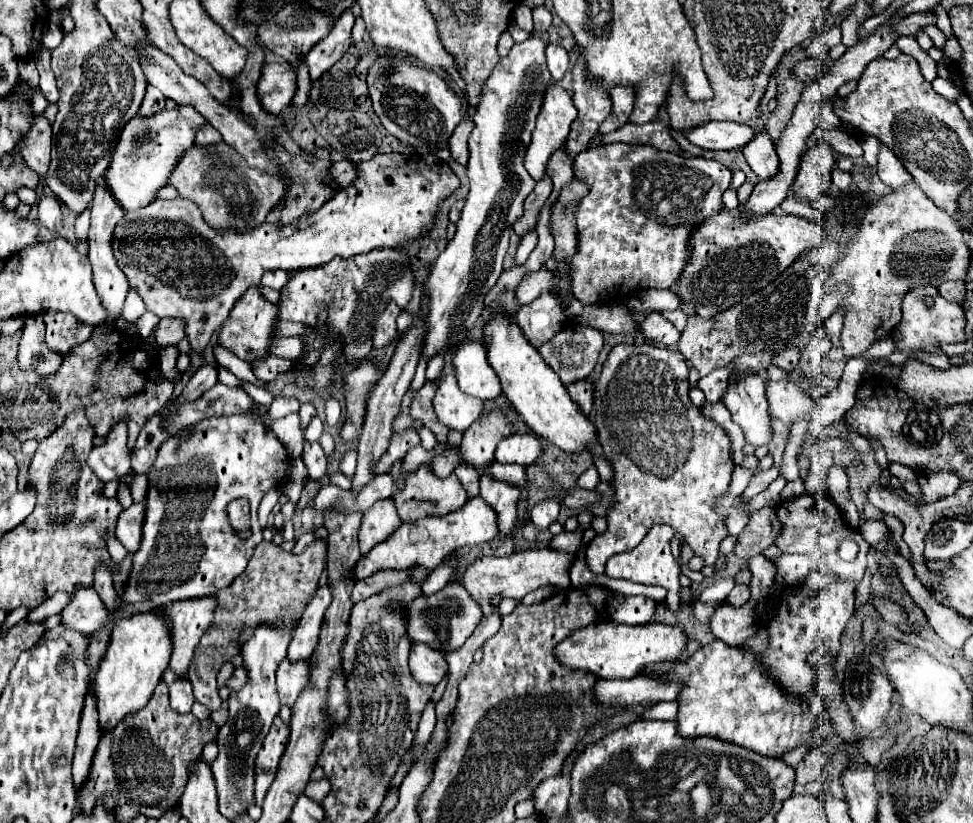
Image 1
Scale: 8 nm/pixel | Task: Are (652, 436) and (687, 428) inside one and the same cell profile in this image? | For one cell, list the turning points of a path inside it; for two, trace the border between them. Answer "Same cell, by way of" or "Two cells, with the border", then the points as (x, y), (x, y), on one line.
Same cell, by way of (674, 418)

